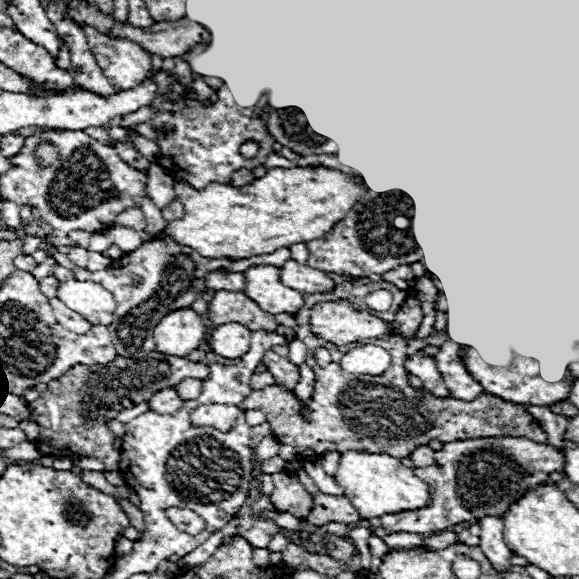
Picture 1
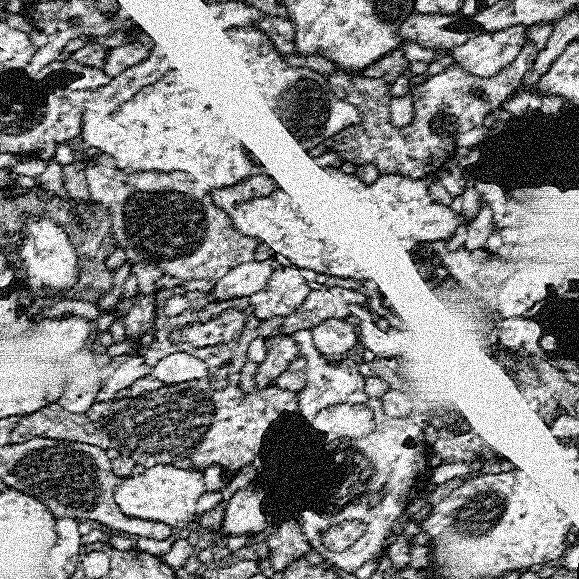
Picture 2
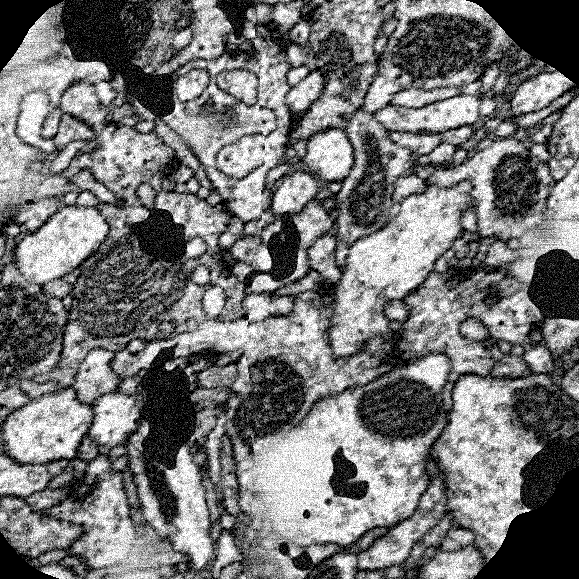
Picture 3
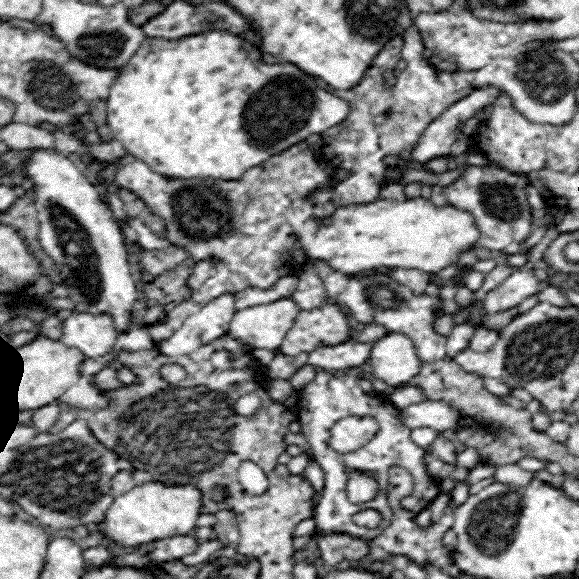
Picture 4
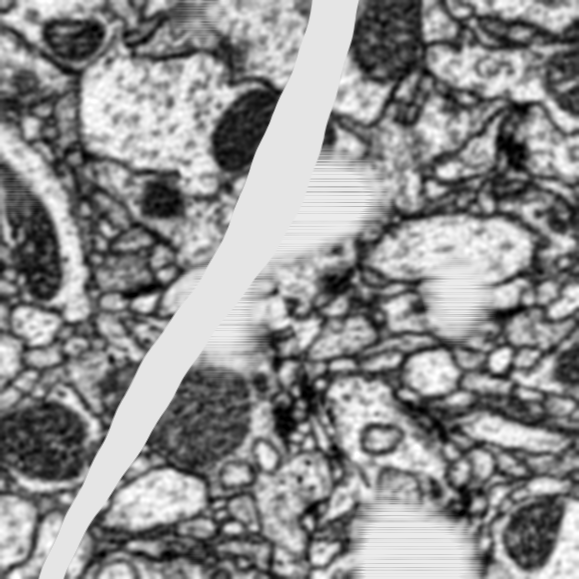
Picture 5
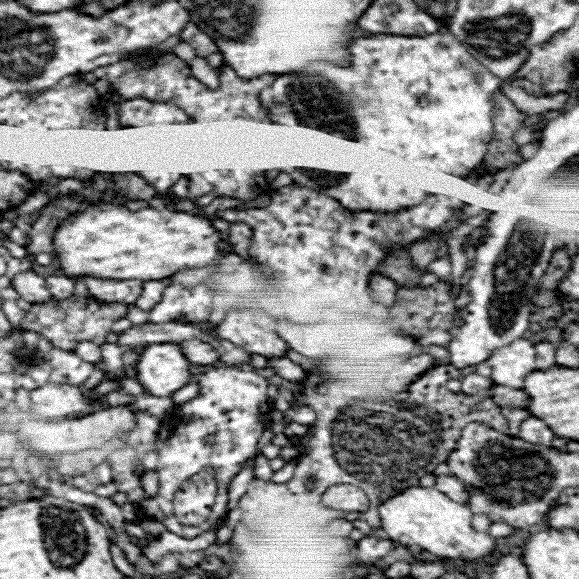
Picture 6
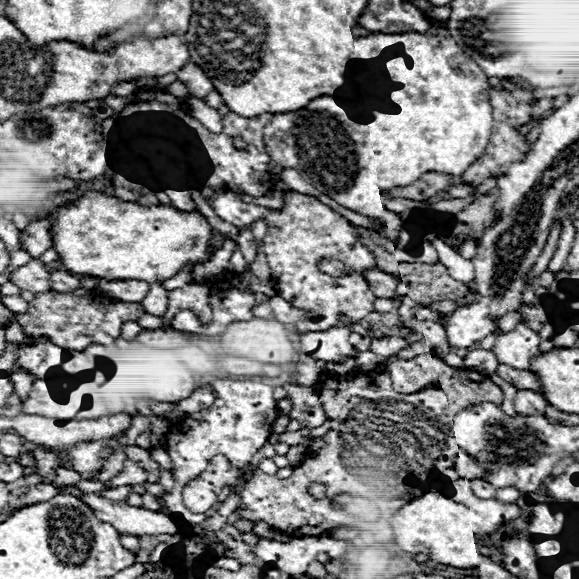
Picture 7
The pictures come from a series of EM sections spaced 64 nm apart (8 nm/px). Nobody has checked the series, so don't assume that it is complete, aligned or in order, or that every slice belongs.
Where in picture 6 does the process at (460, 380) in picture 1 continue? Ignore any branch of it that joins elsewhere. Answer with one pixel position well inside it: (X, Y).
(504, 397)

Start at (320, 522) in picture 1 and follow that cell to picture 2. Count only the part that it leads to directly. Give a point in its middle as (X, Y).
(210, 521)

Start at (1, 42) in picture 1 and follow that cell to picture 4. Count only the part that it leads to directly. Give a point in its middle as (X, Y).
(505, 138)

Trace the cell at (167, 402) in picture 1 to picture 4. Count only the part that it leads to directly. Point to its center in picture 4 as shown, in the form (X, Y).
(435, 414)

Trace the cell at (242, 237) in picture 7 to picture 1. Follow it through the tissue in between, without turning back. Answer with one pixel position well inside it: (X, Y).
(243, 178)

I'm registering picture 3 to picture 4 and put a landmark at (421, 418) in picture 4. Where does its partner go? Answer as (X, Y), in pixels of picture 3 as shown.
(303, 90)

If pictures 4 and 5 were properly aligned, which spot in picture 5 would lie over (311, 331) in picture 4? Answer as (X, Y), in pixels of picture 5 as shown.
(339, 337)

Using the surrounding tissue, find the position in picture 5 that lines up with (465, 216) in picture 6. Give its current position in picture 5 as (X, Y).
(89, 189)

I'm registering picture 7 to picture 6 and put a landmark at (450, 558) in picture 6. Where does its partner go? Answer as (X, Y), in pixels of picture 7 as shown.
(455, 563)

